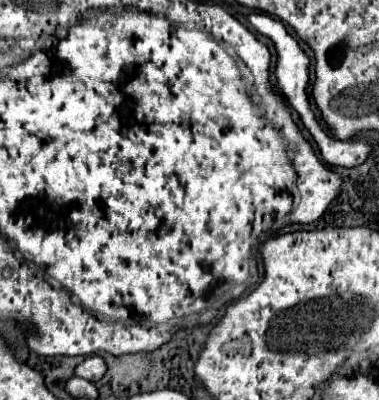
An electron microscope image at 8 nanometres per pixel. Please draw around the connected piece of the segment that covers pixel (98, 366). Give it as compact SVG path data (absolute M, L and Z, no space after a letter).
M90 356L86 358L82 364L76 366L74 370L74 376L80 376L80 378L86 378L90 382L98 382L102 376L106 374L106 364L100 356Z

